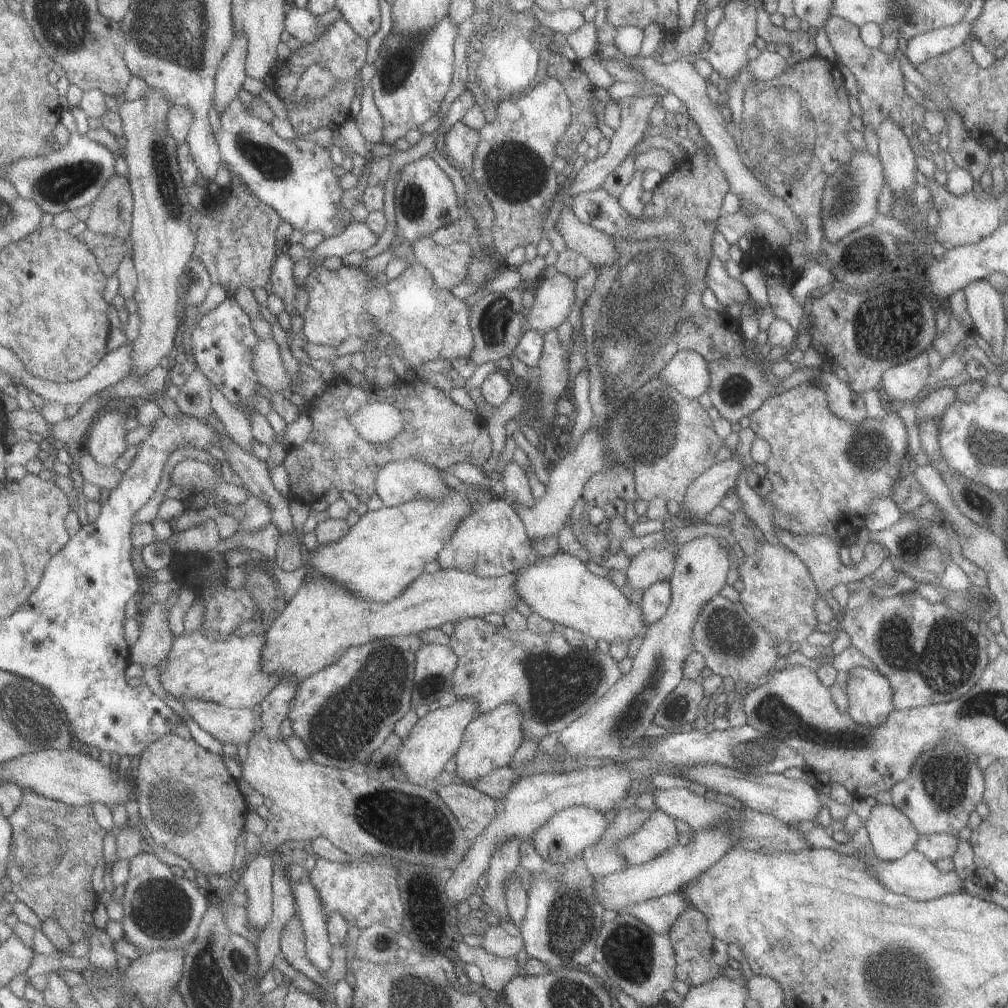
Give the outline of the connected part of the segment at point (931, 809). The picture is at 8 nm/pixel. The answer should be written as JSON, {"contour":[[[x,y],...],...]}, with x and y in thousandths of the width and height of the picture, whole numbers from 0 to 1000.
{"contour":[[[938,733],[931,740],[916,746],[907,755],[903,768],[882,784],[885,790],[885,799],[893,803],[903,813],[913,828],[942,826],[948,829],[952,823],[959,819],[962,807],[967,804],[968,799],[974,796],[976,785],[977,774],[975,766],[968,760],[968,750],[948,733]]]}

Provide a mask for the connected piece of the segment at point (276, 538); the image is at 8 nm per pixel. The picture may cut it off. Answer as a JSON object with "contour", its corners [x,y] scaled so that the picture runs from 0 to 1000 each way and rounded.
{"contour":[[[268,519],[264,524],[253,527],[236,527],[234,530],[234,545],[249,545],[257,546],[261,549],[263,556],[272,558],[275,553],[275,546],[279,536],[281,535],[281,528],[272,520]]]}

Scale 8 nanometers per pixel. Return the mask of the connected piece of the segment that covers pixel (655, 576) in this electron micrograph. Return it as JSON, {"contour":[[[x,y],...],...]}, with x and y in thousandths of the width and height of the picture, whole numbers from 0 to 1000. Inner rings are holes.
{"contour":[[[662,540],[661,544],[638,545],[620,563],[621,585],[633,584],[639,587],[650,577],[661,576],[668,568],[670,550],[674,541]]]}

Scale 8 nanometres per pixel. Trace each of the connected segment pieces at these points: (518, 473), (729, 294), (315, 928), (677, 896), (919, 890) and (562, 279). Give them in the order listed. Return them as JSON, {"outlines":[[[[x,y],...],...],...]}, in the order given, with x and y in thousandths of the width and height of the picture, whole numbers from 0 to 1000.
{"outlines":[[[[509,456],[500,464],[498,473],[495,475],[501,482],[501,494],[510,499],[528,504],[533,499],[526,487],[525,473],[522,467]]],[[[705,254],[699,279],[711,298],[719,305],[728,301],[736,303],[739,308],[742,305],[742,287],[733,276],[728,277],[721,271],[719,262],[714,257]]],[[[309,865],[292,876],[296,909],[305,925],[307,951],[321,965],[330,957],[331,937],[326,928],[326,909],[322,904],[317,886],[309,874]]],[[[673,883],[653,891],[625,898],[619,905],[629,908],[649,925],[663,927],[676,905],[683,901],[685,901],[685,897],[682,891],[678,889],[676,883]]],[[[864,837],[851,840],[850,845],[844,850],[849,850],[858,857],[858,860],[885,885],[902,889],[910,894],[925,893],[939,887],[949,886],[955,883],[953,880],[953,871],[946,863],[933,865],[931,860],[924,853],[921,853],[917,847],[911,845],[908,841],[900,845],[895,851],[888,854],[878,854],[872,852],[867,846]]],[[[558,271],[536,277],[528,286],[530,301],[521,308],[519,329],[526,327],[540,331],[563,317],[571,300],[569,286],[571,278],[564,277]]]]}

